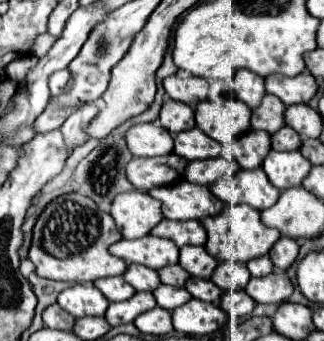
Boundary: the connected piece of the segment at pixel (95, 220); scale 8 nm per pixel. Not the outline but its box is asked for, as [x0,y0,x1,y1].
[28,193,126,283]

